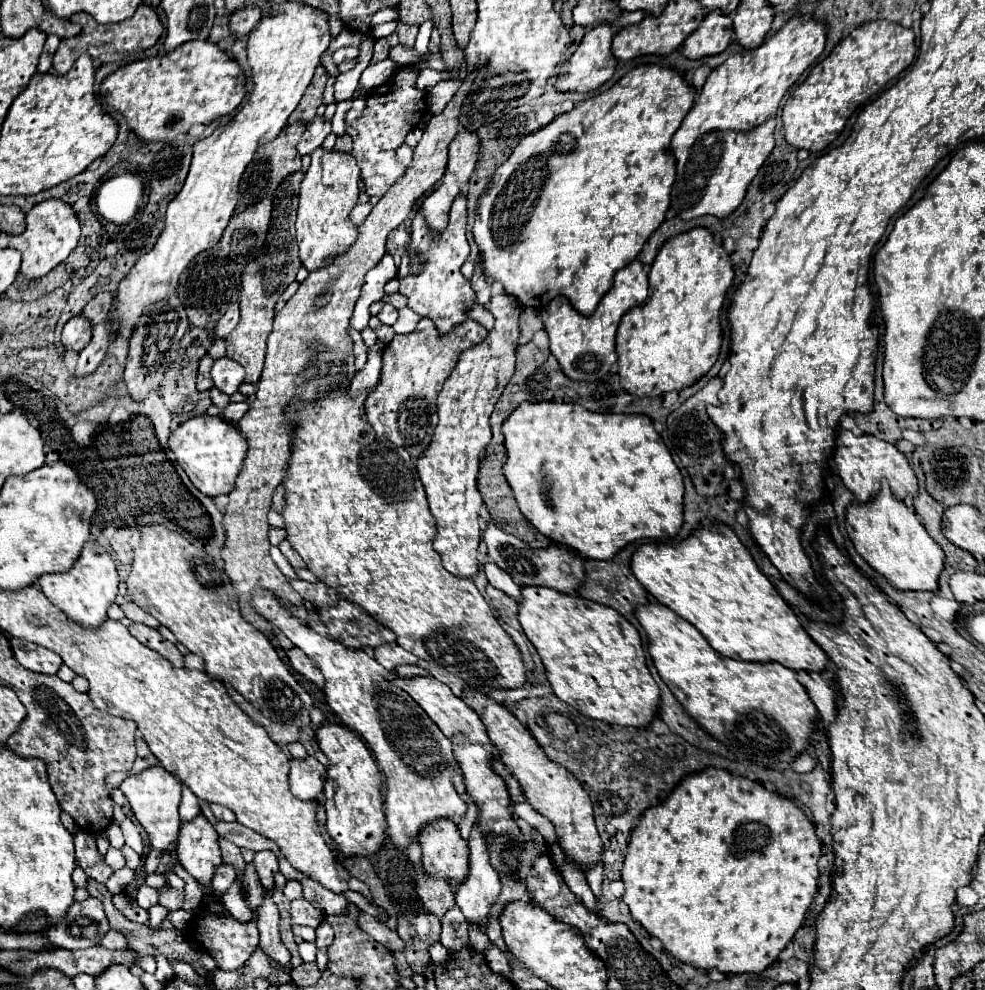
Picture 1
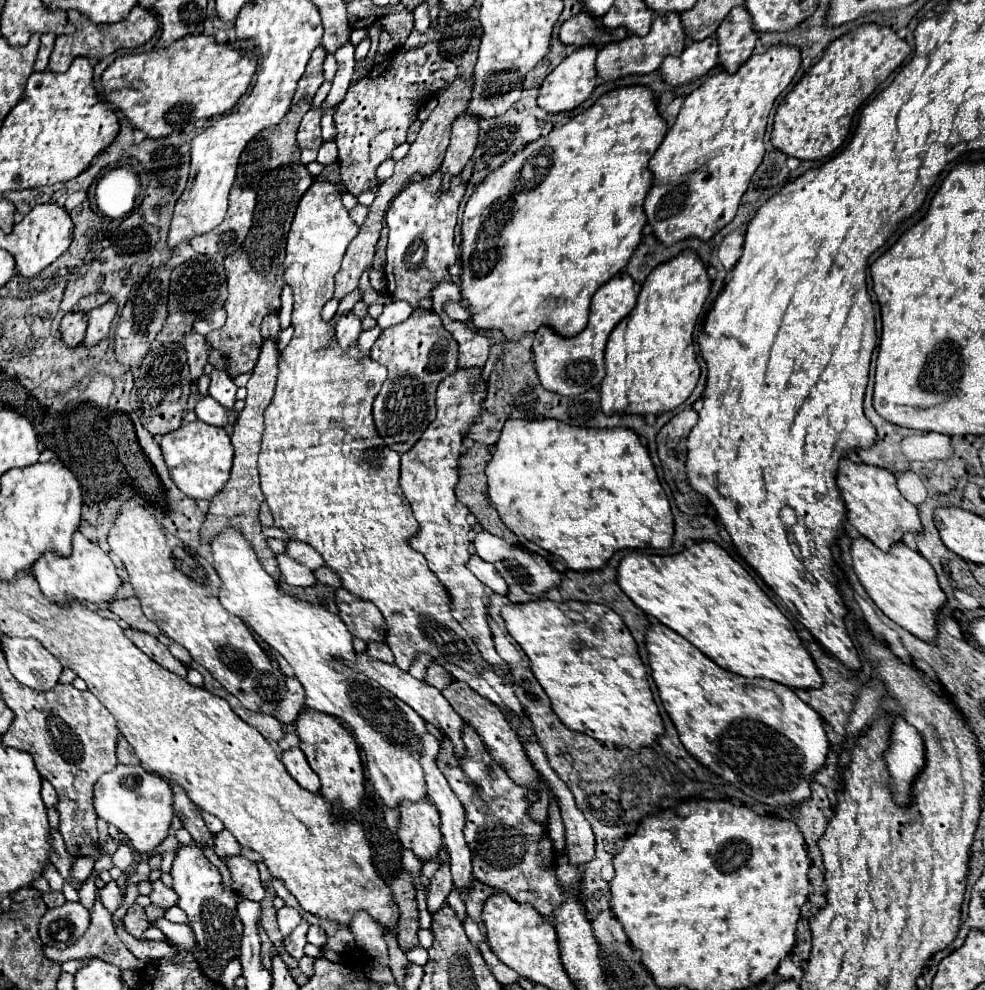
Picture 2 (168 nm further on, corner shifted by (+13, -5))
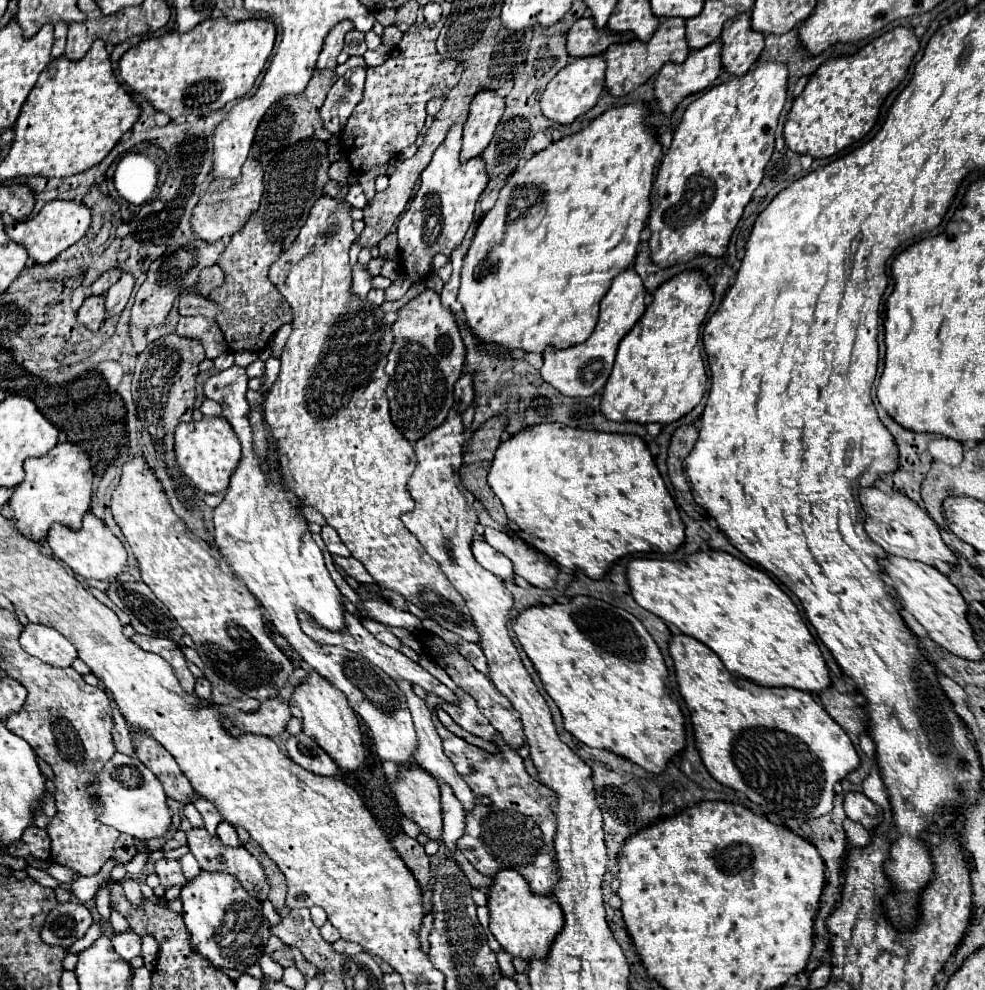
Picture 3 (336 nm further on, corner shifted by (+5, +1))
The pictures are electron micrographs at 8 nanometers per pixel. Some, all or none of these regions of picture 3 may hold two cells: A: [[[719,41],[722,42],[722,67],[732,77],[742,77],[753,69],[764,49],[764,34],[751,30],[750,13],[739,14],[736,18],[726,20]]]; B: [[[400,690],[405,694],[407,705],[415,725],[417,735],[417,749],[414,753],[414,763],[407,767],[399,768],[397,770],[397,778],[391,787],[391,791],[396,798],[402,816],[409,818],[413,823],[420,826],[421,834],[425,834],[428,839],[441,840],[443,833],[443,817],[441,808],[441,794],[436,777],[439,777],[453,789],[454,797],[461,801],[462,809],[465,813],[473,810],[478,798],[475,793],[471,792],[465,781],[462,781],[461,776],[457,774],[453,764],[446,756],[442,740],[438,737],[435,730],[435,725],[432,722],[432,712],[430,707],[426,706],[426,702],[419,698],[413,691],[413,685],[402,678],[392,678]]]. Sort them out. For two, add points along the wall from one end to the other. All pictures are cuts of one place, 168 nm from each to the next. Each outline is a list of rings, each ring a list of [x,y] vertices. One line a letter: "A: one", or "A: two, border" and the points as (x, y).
A: one
B: two, border (414, 763), (416, 762), (435, 777)

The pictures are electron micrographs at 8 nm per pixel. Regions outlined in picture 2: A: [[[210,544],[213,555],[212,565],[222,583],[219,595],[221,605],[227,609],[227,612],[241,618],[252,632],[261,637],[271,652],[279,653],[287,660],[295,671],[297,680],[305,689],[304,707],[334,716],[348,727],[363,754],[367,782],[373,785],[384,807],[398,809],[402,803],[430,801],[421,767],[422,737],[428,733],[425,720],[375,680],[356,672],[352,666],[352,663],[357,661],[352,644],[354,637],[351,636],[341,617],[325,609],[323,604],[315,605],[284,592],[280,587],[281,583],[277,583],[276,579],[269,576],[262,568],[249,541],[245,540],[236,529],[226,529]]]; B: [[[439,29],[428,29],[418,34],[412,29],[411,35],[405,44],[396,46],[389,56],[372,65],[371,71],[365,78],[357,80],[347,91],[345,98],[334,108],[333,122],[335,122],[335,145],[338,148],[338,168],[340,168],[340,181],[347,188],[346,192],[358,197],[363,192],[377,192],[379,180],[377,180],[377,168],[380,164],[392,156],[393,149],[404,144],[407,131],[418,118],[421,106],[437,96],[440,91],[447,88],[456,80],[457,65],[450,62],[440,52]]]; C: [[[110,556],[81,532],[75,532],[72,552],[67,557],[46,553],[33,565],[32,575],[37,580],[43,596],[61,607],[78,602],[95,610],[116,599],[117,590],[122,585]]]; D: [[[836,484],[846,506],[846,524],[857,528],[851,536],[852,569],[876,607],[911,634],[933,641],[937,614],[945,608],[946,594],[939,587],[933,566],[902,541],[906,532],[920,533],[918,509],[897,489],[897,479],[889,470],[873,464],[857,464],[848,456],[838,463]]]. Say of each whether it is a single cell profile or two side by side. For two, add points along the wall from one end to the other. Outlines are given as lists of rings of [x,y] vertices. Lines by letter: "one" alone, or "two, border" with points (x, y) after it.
A: one
B: one
C: one
D: two, border (856, 534), (864, 535), (884, 550), (887, 550), (895, 541), (901, 541)

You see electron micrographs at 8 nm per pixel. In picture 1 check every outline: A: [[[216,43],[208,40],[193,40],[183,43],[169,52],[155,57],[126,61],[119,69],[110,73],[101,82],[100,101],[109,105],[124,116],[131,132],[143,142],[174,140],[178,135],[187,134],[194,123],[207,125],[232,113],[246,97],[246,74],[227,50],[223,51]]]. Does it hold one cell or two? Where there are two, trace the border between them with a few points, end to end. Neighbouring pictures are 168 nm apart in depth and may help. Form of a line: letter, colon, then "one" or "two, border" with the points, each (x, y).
A: one

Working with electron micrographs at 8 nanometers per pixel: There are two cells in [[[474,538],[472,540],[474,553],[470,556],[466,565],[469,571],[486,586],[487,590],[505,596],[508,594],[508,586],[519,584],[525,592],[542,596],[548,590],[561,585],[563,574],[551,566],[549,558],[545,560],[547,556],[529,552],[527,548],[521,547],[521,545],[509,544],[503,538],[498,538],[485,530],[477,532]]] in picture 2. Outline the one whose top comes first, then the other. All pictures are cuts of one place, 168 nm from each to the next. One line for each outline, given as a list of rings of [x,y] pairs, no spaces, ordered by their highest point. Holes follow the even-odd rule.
[[[485,530],[477,532],[474,538],[472,540],[472,550],[475,555],[479,556],[481,560],[493,564],[508,586],[519,584],[525,592],[535,596],[542,596],[548,590],[561,585],[563,574],[551,566],[549,558],[545,560],[547,556],[540,556],[540,554],[529,552],[527,548],[521,547],[521,545],[509,544],[503,538],[498,538],[496,535]]]
[[[473,553],[466,565],[469,571],[486,586],[487,590],[501,596],[508,594],[508,584],[505,583],[505,580],[503,580],[503,577],[500,576],[493,564],[481,560],[479,556]]]

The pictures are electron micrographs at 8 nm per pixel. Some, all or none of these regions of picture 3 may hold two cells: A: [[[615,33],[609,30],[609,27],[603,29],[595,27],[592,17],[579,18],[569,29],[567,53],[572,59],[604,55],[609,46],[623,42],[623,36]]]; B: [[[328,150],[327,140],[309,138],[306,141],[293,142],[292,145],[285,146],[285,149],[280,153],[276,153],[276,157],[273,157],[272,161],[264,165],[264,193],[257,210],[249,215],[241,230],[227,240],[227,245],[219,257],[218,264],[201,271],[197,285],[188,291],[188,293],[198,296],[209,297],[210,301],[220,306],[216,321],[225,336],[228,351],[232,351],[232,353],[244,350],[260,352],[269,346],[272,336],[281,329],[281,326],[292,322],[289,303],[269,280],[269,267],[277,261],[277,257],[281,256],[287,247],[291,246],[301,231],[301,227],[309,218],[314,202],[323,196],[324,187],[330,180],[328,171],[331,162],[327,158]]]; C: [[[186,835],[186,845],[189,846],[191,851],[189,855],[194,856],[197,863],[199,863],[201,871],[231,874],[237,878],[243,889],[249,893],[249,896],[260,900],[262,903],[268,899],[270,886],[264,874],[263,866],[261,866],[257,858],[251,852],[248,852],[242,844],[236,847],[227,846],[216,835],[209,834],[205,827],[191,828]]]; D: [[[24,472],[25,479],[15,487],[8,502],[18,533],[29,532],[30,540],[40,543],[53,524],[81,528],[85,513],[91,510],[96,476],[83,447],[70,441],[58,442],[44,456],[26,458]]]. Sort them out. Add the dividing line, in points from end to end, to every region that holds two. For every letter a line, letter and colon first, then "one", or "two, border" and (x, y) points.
A: one
B: two, border (218, 264), (224, 280), (209, 296)
C: one
D: one

